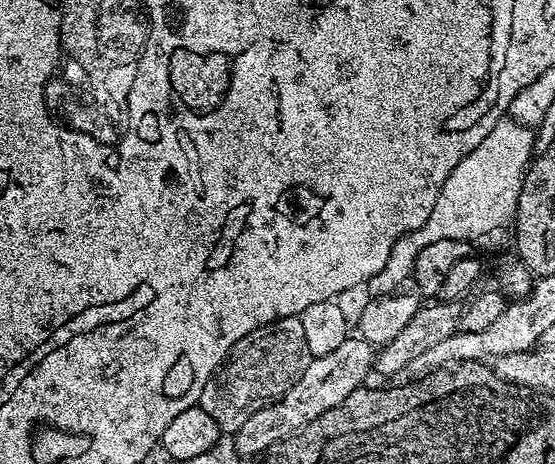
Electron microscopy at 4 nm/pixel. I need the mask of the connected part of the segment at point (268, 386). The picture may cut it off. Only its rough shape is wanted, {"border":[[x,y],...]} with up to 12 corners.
{"border":[[301,317],[248,332],[198,405],[232,436],[310,359]]}

